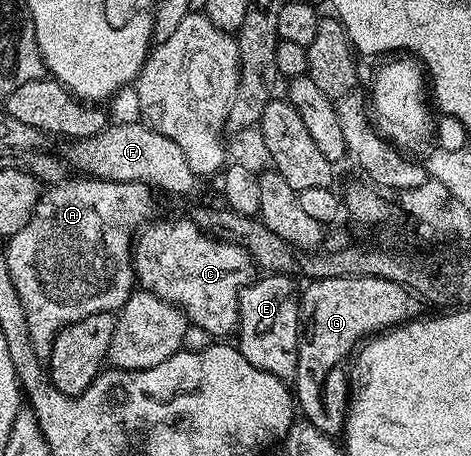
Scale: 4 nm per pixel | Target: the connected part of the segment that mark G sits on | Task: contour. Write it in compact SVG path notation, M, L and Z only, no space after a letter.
M315 278L307 286L298 299L300 329L292 390L301 417L320 432L338 436L348 417L348 382L342 379L342 365L367 338L419 317L423 303L408 287L379 278Z

